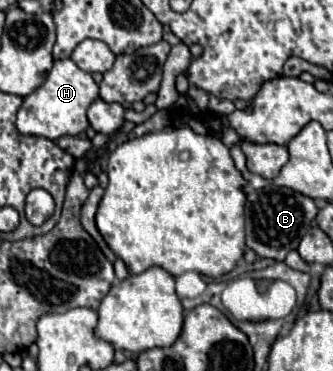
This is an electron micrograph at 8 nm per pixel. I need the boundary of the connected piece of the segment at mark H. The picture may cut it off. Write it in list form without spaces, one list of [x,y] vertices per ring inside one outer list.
[[[70,58],[56,60],[46,82],[22,100],[16,128],[20,134],[44,136],[48,140],[56,140],[60,136],[78,136],[88,128],[86,110],[96,98],[98,98],[98,84],[92,80],[88,72],[80,70]]]

